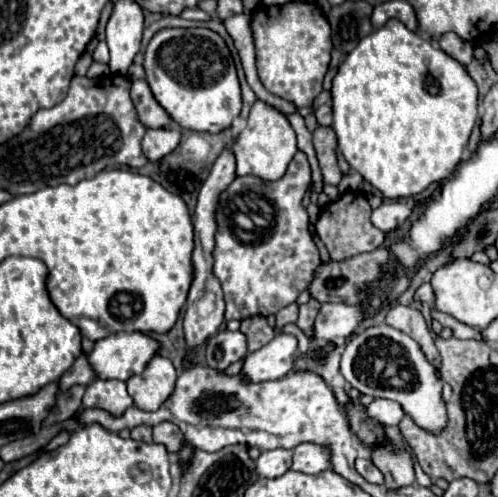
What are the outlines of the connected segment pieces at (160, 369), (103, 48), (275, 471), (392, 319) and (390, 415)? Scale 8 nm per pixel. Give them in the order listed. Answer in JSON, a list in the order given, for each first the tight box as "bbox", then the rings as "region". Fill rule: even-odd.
[{"bbox":[127,356,177,410],"region":[[[155,356],[147,364],[143,374],[131,376],[127,380],[127,390],[135,400],[135,406],[141,410],[157,410],[167,396],[171,396],[177,380],[177,370],[169,358]]]},{"bbox":[92,40,110,64],"region":[[[101,40],[101,42],[98,42],[97,46],[92,52],[92,56],[94,61],[97,61],[103,64],[108,64],[110,55],[109,55],[109,49],[106,42],[103,42],[103,40]]]},{"bbox":[257,448,293,478],"region":[[[283,448],[261,452],[261,456],[257,458],[257,474],[265,478],[283,476],[291,468],[291,456],[293,450],[283,450]]]},{"bbox":[387,304,441,368],"region":[[[395,304],[389,312],[387,312],[387,324],[409,334],[413,340],[419,342],[421,350],[425,352],[427,360],[435,366],[435,368],[441,368],[441,356],[433,344],[433,336],[431,336],[431,330],[429,326],[425,324],[423,316],[419,310],[411,308],[411,306],[401,306],[401,304]]]},{"bbox":[367,398,405,426],"region":[[[375,398],[367,406],[367,414],[383,426],[397,426],[399,420],[405,416],[405,412],[399,408],[399,404],[395,404],[393,400],[381,400],[381,398]]]}]

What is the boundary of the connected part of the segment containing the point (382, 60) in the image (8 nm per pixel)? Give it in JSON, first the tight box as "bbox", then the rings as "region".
{"bbox":[331,18,478,200],"region":[[[391,18],[385,26],[373,30],[371,34],[367,34],[347,54],[347,58],[341,62],[341,66],[339,66],[339,70],[337,70],[337,74],[335,74],[335,78],[332,81],[331,105],[333,114],[332,128],[335,130],[335,134],[337,134],[337,148],[339,148],[339,152],[345,156],[349,166],[363,176],[363,180],[367,180],[373,188],[377,188],[383,194],[383,198],[397,200],[397,198],[407,198],[407,196],[419,194],[429,184],[445,180],[445,178],[449,178],[453,174],[453,170],[459,164],[461,154],[463,154],[463,150],[467,146],[471,130],[473,130],[473,126],[475,126],[475,122],[478,119],[478,88],[475,86],[475,82],[471,80],[471,76],[467,74],[467,70],[459,62],[451,60],[451,56],[447,56],[443,50],[435,48],[429,40],[423,40],[417,32],[405,28],[403,22]]]}

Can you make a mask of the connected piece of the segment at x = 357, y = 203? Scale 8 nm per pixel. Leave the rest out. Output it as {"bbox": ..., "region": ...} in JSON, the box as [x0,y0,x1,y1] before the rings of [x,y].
{"bbox":[315,192,385,260],"region":[[[347,192],[343,196],[339,196],[339,200],[325,206],[321,210],[321,216],[319,216],[315,228],[317,228],[319,238],[327,246],[331,260],[345,260],[345,258],[353,258],[363,252],[371,252],[371,250],[379,248],[385,240],[385,234],[371,224],[371,206],[369,206],[367,198],[363,194],[355,194],[355,192]]]}

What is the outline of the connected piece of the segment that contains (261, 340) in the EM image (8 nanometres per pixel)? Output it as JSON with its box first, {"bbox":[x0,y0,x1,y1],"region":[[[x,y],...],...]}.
{"bbox":[241,316,275,352],"region":[[[253,316],[241,322],[241,332],[247,336],[247,344],[249,344],[249,352],[255,352],[259,348],[263,348],[265,344],[269,344],[275,338],[273,328],[269,326],[267,318],[263,316]]]}

